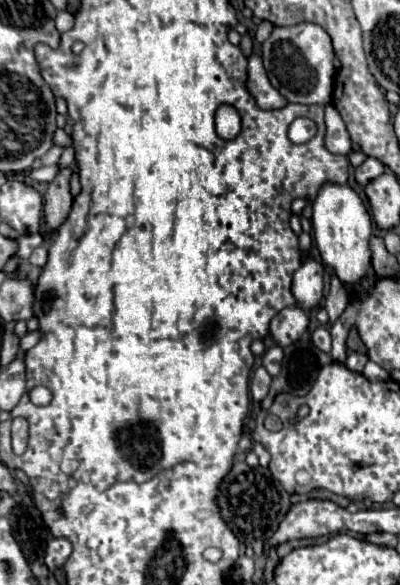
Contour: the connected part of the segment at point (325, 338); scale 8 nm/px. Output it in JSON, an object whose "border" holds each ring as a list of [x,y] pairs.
{"border":[[[319,326],[315,332],[313,332],[313,344],[319,348],[319,350],[323,350],[323,352],[331,352],[331,334],[329,334],[329,330],[325,328],[325,326]]]}

